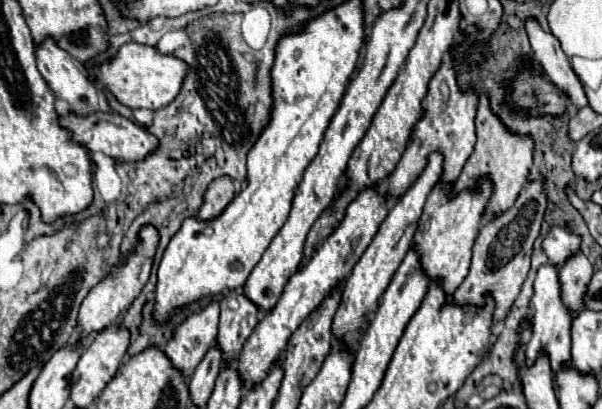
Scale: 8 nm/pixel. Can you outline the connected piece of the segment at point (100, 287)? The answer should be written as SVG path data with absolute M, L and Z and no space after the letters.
M145 226L141 230L141 244L139 248L129 256L127 264L121 268L115 268L103 282L99 282L83 300L81 308L79 308L79 318L77 318L77 340L85 342L91 334L101 332L105 328L111 328L113 324L117 324L119 316L131 306L131 302L139 296L141 288L145 286L149 272L151 272L151 260L155 256L157 250L157 242L159 242L159 234L153 226Z

